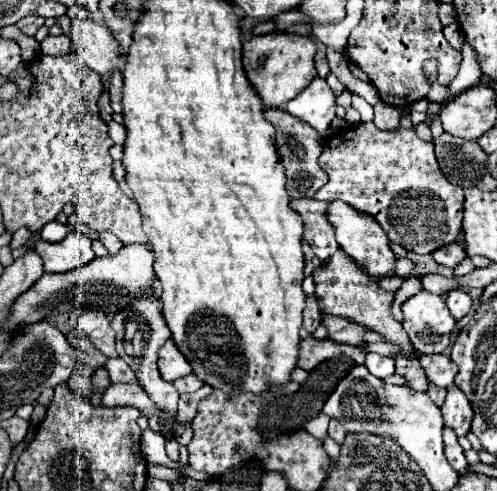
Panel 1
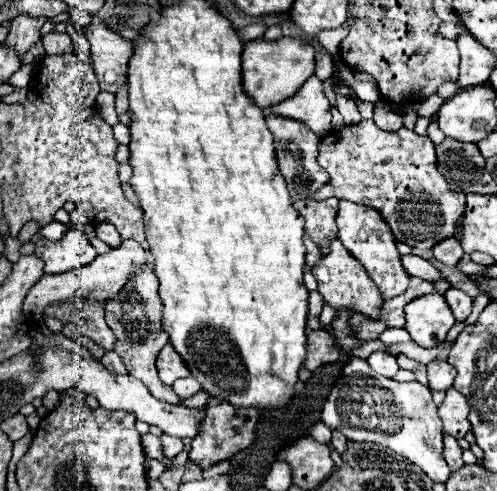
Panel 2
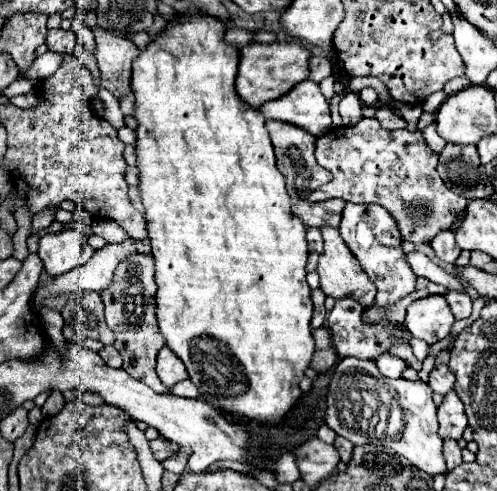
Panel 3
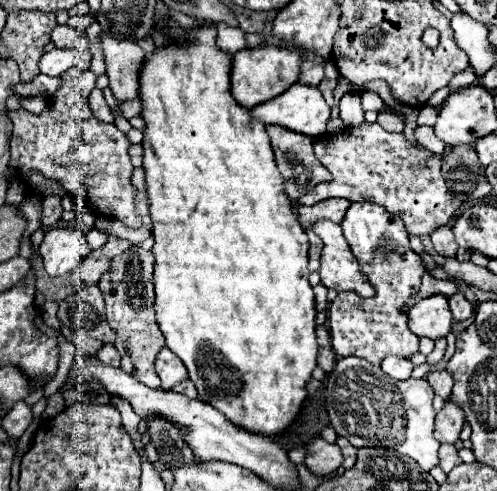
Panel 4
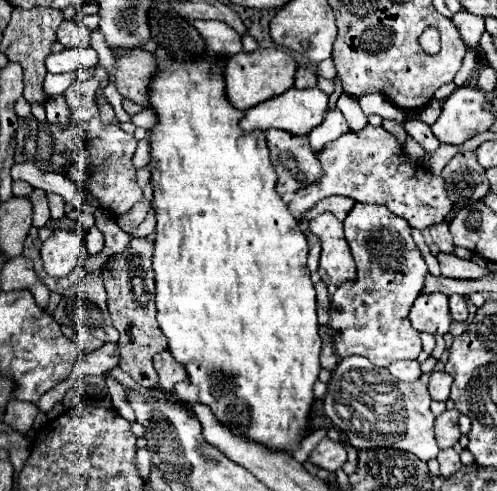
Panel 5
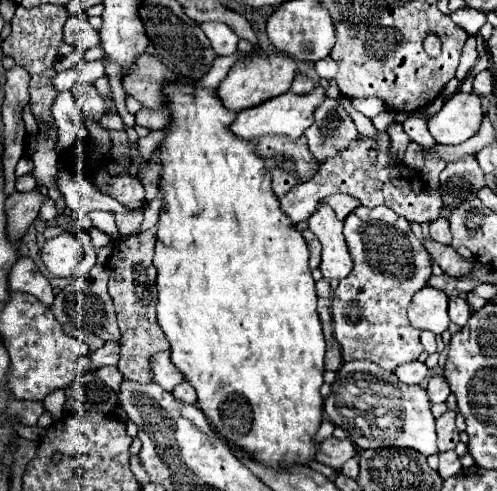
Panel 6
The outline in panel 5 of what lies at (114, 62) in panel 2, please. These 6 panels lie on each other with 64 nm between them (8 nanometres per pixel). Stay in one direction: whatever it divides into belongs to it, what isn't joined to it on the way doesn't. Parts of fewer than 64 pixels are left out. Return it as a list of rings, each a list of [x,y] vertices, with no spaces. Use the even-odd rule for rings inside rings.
[[[138,48],[136,52],[118,52],[116,58],[118,92],[142,106],[150,106],[150,82],[158,72],[154,54]]]

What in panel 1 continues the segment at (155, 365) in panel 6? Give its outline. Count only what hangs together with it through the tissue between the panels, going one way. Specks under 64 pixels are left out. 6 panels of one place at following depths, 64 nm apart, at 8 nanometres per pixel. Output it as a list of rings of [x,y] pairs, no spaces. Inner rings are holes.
[[[166,340],[166,344],[158,352],[158,368],[166,382],[174,382],[176,378],[188,376],[192,372],[192,368],[188,368],[188,360],[184,360],[180,352],[176,352],[172,340]]]

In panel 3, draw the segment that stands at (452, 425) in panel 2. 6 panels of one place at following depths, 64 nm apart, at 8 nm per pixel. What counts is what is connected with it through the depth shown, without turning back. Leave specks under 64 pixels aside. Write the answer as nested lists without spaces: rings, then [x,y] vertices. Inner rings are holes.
[[[448,392],[444,396],[444,402],[438,408],[438,436],[442,440],[450,438],[450,440],[460,440],[464,428],[468,426],[466,414],[464,414],[464,404],[458,400],[456,392]]]

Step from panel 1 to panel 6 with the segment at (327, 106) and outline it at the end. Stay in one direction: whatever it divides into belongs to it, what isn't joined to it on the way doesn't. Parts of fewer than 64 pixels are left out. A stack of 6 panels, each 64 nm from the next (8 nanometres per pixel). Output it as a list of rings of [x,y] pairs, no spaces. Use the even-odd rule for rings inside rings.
[[[314,88],[306,96],[296,96],[292,92],[286,92],[280,98],[266,100],[260,106],[236,114],[236,120],[230,124],[230,130],[244,140],[254,140],[260,136],[288,136],[290,140],[296,140],[314,122],[314,110],[322,100],[324,100],[324,88]]]

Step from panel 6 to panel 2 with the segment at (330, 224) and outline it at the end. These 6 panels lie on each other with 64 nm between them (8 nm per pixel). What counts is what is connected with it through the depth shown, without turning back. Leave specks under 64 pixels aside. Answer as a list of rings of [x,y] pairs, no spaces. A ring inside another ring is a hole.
[[[330,236],[328,238],[330,244],[330,252],[326,256],[320,258],[320,262],[312,268],[314,278],[318,280],[318,292],[324,296],[324,300],[334,306],[334,308],[352,308],[354,312],[364,312],[370,318],[378,318],[380,314],[380,306],[382,306],[382,296],[376,288],[376,284],[372,282],[372,278],[366,274],[364,266],[360,266],[352,254],[348,254],[348,250],[344,248],[344,244],[338,240],[338,236]]]

